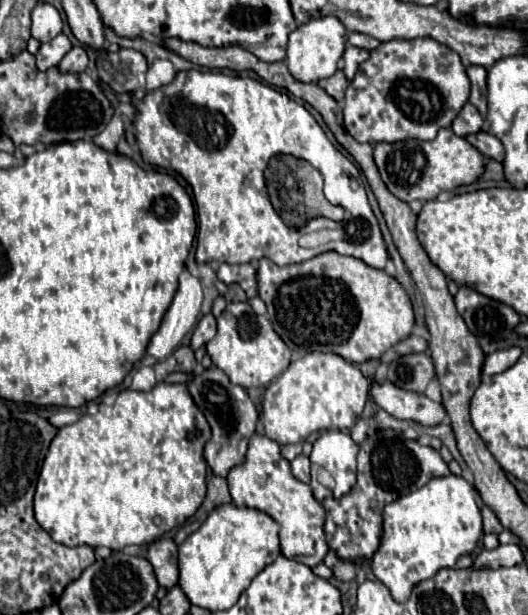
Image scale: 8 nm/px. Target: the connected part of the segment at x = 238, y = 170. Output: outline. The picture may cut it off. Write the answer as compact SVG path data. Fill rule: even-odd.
M199 70L179 72L175 78L177 82L173 80L169 86L163 86L159 92L147 92L143 96L133 94L133 106L137 110L135 112L137 144L141 148L141 156L145 164L177 172L193 188L197 216L199 216L197 254L195 254L195 260L199 264L213 260L227 264L243 264L251 260L269 258L277 266L289 266L295 262L305 262L323 252L335 250L339 254L359 258L373 268L385 268L389 256L385 250L385 242L381 238L377 218L367 200L367 194L363 188L351 190L349 186L349 181L352 179L360 180L360 170L357 170L329 142L323 128L301 104L291 100L287 94L281 94L271 86L251 78L233 78L217 72L199 72ZM281 152L313 162L313 166L317 166L317 170L325 174L325 198L345 208L347 220L325 222L325 218L313 218L313 222L307 222L307 226L301 230L289 230L289 226L285 226L285 222L269 204L265 178L263 178L263 172L271 156ZM309 236L313 244L305 242L305 238Z

